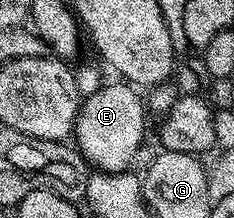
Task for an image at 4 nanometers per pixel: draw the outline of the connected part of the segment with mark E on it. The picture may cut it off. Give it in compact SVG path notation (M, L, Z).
M128 82L116 83L106 83L95 90L95 94L84 97L77 113L77 123L73 126L77 151L99 172L126 171L136 158L145 136L147 108L142 93Z

